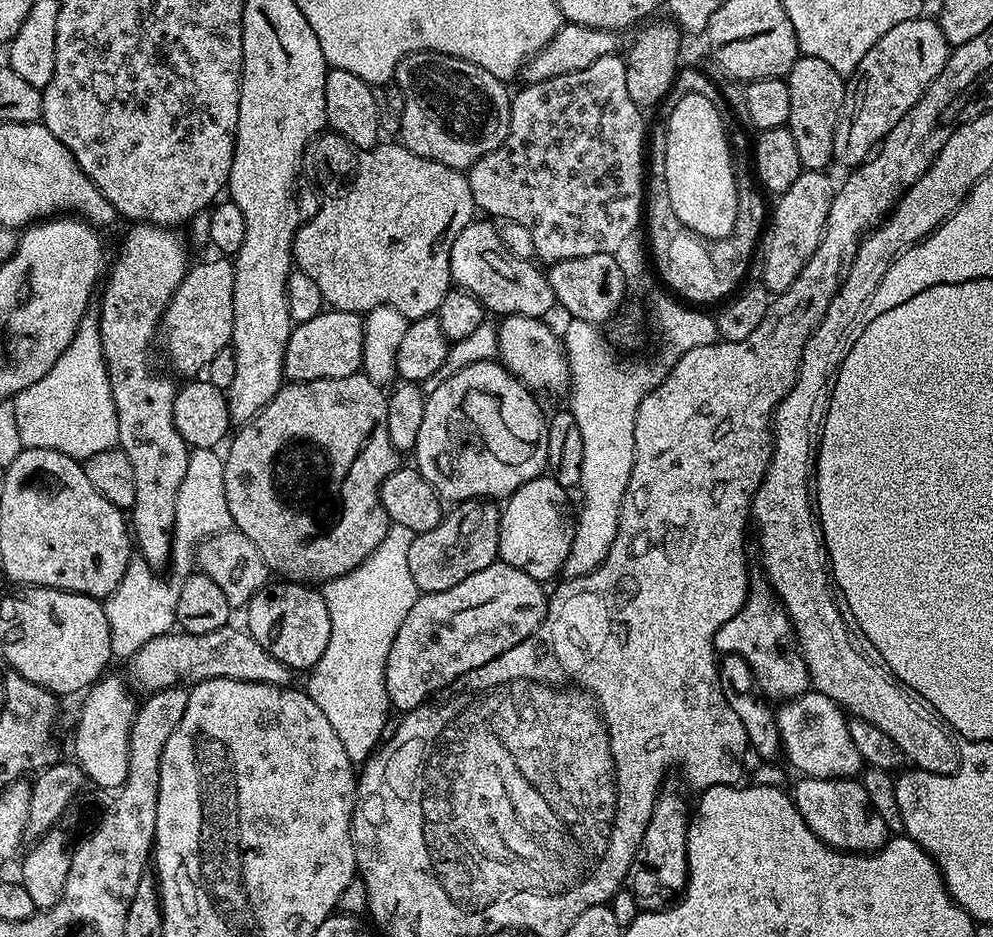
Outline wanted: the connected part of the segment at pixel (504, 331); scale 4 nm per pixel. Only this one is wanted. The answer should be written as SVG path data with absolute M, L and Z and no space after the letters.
M524 315L503 317L497 325L499 346L497 355L504 367L510 369L533 391L565 393L569 387L569 364L563 341L543 319L526 318Z

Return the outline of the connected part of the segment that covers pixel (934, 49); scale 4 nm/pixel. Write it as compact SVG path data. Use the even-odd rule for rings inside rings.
M924 19L903 20L898 22L898 26L886 30L886 34L882 34L882 38L878 38L878 42L874 42L874 46L866 50L862 62L858 62L858 66L847 77L844 105L836 123L832 143L832 159L837 165L845 164L845 169L851 170L869 159L884 136L890 134L894 126L898 126L898 122L914 106L914 102L922 98L932 79L946 66L950 45L946 42L939 23L935 19Z

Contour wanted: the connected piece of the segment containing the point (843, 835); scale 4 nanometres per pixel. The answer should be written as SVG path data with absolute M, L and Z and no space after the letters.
M804 776L790 792L796 804L798 814L810 826L810 830L829 848L841 852L876 852L890 838L886 822L882 822L882 814L874 810L863 783L859 779L831 780L830 778L814 778Z

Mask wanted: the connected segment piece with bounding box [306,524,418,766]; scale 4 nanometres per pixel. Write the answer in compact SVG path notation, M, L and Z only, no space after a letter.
M389 525L385 538L370 558L350 570L350 574L342 574L328 581L322 588L326 610L330 614L330 642L326 642L322 658L318 658L318 662L307 673L306 691L314 706L326 714L330 726L334 726L334 734L338 734L338 742L342 742L342 750L346 750L346 758L350 758L356 766L363 765L376 751L382 741L382 728L390 719L384 671L390 646L398 634L398 626L402 626L406 614L410 614L410 606L414 606L418 595L409 564L410 545L414 536L415 533L406 526Z

